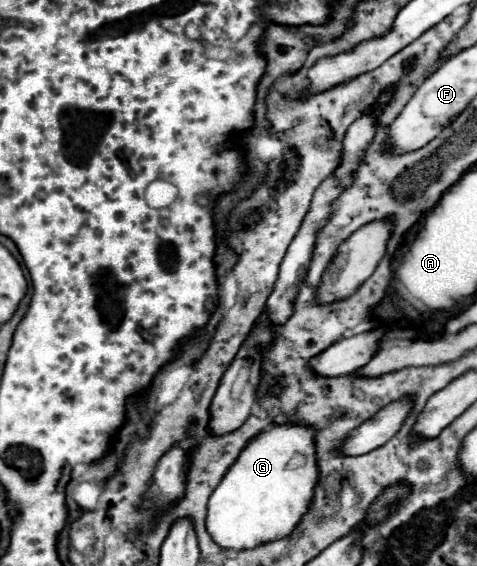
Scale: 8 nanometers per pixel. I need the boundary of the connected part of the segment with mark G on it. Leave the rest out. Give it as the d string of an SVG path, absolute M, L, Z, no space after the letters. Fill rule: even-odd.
M272 424L244 446L208 500L206 528L220 548L252 550L292 534L316 490L316 430Z

